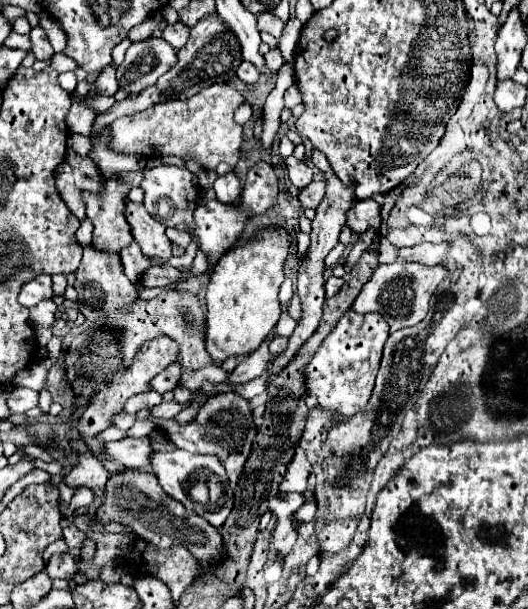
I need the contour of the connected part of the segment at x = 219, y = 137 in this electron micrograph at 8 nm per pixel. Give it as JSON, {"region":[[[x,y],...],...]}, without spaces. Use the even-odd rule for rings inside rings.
{"region":[[[215,83],[201,89],[197,95],[185,101],[165,101],[157,103],[133,117],[121,117],[111,123],[111,145],[119,153],[141,153],[143,157],[157,155],[177,155],[183,157],[193,153],[209,169],[225,161],[237,165],[239,147],[243,141],[241,125],[235,123],[233,113],[245,101],[245,97],[233,89],[229,83]]]}

